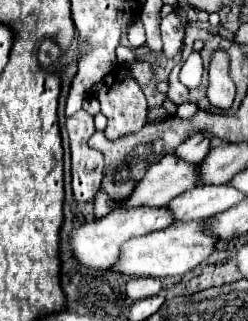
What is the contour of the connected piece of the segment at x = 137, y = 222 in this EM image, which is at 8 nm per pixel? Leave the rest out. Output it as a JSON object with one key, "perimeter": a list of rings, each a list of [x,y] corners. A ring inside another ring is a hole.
{"perimeter":[[[136,208],[136,212],[112,212],[100,220],[90,220],[74,228],[70,232],[70,250],[74,254],[76,264],[82,268],[92,268],[92,270],[110,268],[120,252],[120,244],[124,244],[130,238],[168,228],[170,224],[172,216],[168,216],[166,208]]]}

